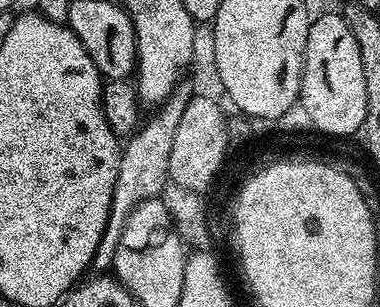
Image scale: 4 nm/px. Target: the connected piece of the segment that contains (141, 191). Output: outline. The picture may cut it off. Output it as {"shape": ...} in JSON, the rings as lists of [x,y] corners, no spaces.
{"shape":[[[180,82],[171,92],[171,96],[154,109],[155,117],[148,124],[146,121],[122,145],[117,170],[117,186],[113,190],[109,218],[101,242],[95,251],[93,264],[96,269],[107,270],[114,265],[117,242],[121,242],[121,230],[125,230],[125,222],[129,214],[133,214],[135,207],[146,200],[156,199],[160,195],[159,191],[165,186],[168,187],[167,171],[169,170],[169,153],[173,150],[173,134],[177,134],[177,122],[181,122],[181,114],[185,114],[185,106],[189,106],[191,98],[190,83]]]}

